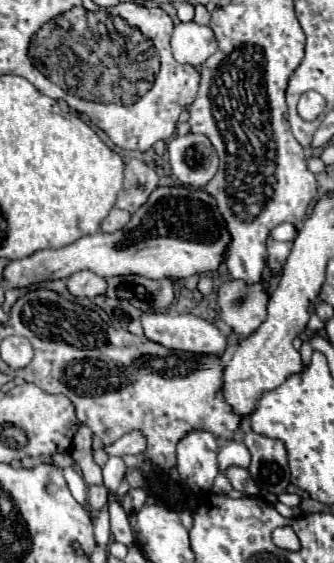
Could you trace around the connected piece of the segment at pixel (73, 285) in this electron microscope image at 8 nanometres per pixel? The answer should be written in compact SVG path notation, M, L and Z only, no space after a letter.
M82 270L66 280L66 288L76 298L96 298L106 292L106 280L90 270Z

